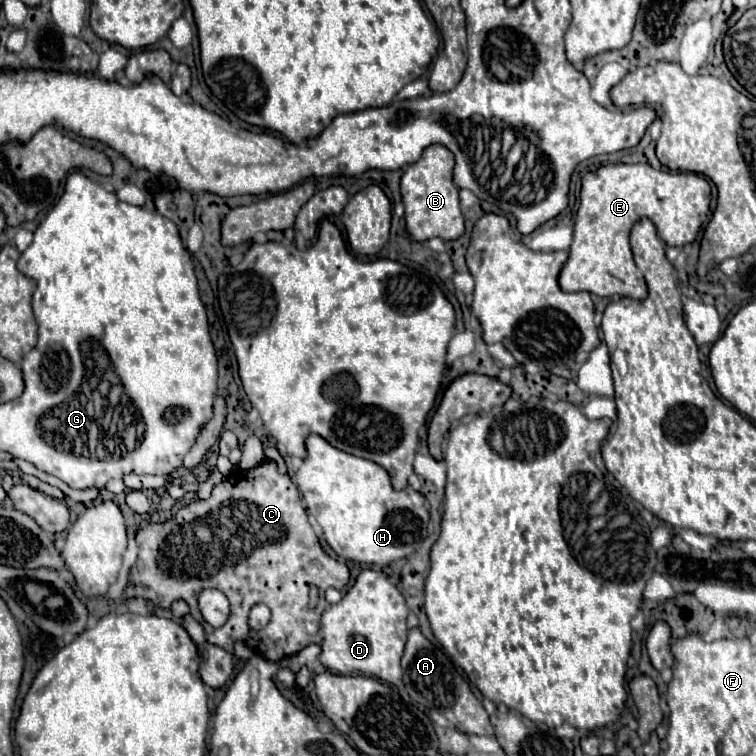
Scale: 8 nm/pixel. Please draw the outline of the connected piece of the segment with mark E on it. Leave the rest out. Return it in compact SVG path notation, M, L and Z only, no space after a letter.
M648 163L636 165L604 165L598 171L586 173L582 177L582 193L580 193L580 209L574 225L574 241L570 247L570 257L560 273L560 287L564 291L588 291L600 297L630 297L630 299L646 299L646 283L636 269L632 249L630 249L630 231L634 223L642 217L650 217L658 225L658 233L662 239L670 239L670 247L684 247L698 237L700 227L708 221L710 215L710 199L712 189L710 183L696 173L668 173L656 171Z

